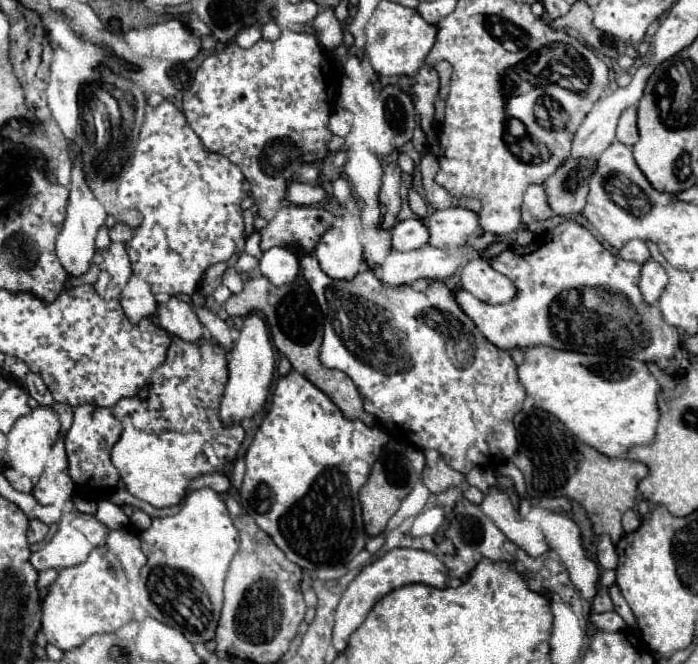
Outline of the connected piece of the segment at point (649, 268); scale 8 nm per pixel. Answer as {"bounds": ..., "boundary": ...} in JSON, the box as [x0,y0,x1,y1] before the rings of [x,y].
{"bounds":[640,256,668,302],"boundary":[[[652,256],[646,258],[642,262],[642,274],[640,274],[640,290],[642,290],[644,298],[648,302],[656,302],[656,298],[660,296],[666,282],[668,282],[668,274],[662,268],[662,264],[658,260],[654,260]]]}

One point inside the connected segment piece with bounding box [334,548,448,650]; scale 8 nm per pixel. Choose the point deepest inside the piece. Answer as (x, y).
(399, 566)

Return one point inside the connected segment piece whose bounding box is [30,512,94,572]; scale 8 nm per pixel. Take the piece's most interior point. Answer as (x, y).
(68, 546)

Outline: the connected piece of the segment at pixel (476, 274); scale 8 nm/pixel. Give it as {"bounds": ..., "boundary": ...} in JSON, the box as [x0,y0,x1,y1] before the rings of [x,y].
{"bounds":[462,258,516,302],"boundary":[[[476,258],[462,266],[462,288],[472,292],[478,300],[484,302],[508,302],[516,288],[514,284],[490,268],[488,262]]]}

